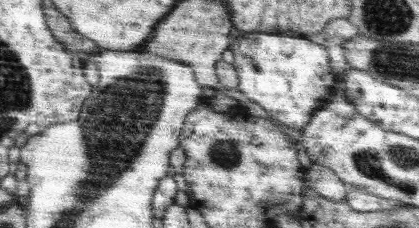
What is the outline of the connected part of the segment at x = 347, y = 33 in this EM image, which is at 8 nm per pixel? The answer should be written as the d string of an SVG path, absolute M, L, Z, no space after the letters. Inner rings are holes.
M348 18L332 20L323 31L305 37L308 41L317 42L328 50L331 58L332 68L339 74L351 69L345 57L344 45L346 41L359 35L355 27Z

